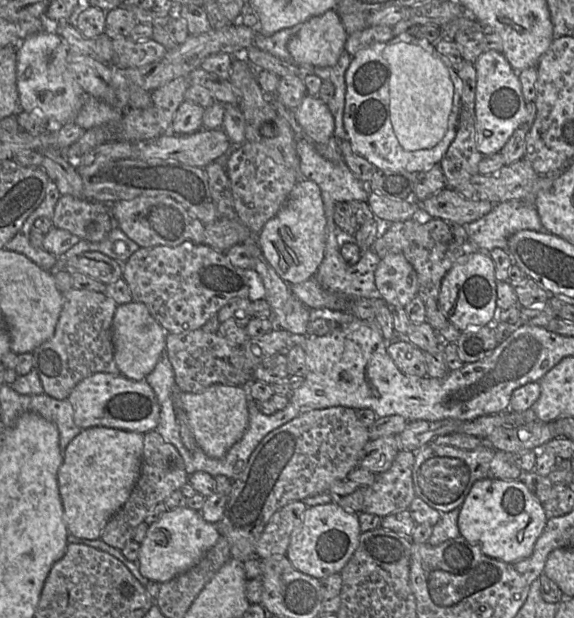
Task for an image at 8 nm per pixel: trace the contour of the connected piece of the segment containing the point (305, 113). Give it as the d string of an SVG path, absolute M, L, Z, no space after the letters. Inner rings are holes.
M306 95L293 113L298 124L313 141L325 143L334 136L334 117L328 105L318 96Z

